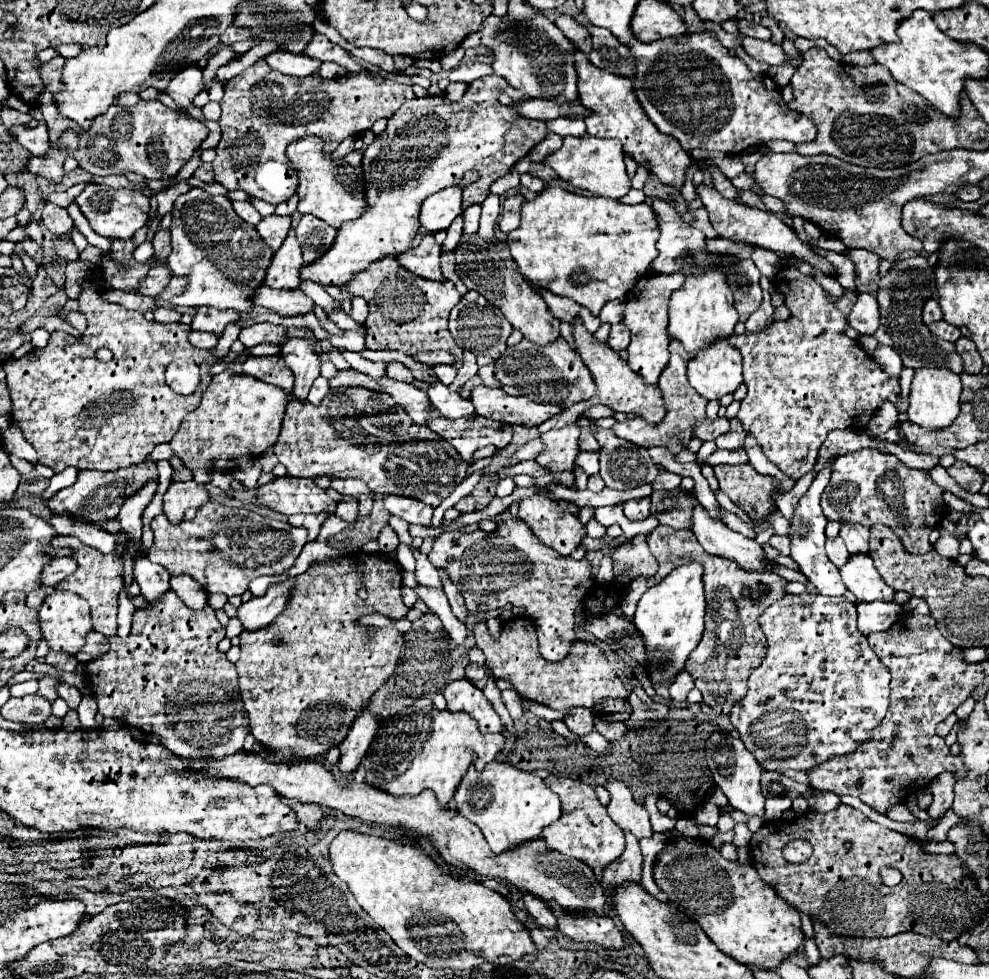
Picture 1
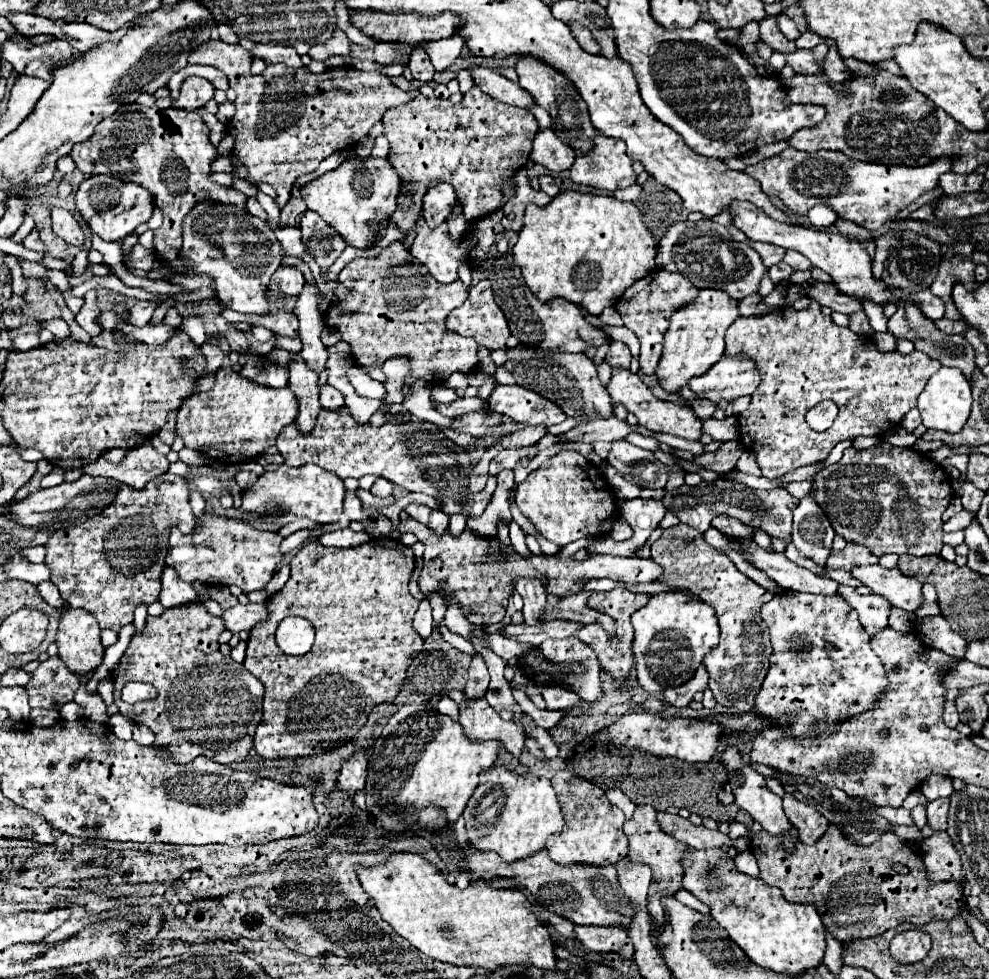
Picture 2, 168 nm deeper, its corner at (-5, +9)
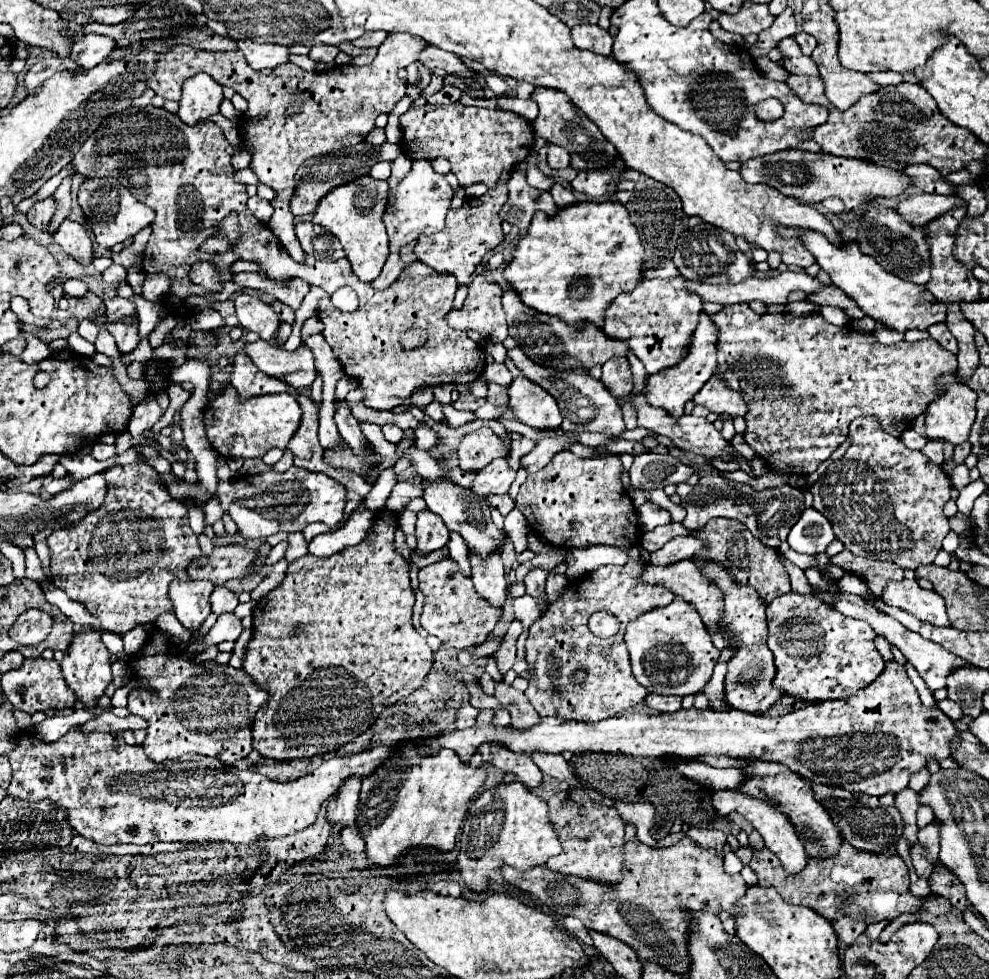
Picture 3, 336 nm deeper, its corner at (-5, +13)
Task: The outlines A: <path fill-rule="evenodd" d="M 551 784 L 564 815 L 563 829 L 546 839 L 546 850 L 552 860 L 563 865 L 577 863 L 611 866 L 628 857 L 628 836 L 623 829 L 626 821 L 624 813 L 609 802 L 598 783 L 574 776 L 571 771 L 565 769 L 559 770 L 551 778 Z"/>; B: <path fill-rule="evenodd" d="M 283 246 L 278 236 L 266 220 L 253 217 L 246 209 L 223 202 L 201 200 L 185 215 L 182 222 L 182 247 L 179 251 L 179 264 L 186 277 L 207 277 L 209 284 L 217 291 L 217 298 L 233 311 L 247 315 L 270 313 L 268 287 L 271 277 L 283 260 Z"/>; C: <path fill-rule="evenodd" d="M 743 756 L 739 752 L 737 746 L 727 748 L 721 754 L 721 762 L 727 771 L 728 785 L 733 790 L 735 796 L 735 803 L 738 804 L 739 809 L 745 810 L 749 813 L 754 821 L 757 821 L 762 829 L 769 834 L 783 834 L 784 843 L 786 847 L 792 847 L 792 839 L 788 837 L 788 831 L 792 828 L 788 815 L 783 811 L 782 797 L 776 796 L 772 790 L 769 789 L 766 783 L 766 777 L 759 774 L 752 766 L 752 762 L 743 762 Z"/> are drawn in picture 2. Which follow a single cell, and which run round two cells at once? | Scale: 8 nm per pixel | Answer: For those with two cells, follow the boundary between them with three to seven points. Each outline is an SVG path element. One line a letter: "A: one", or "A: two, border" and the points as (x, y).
A: one
B: one
C: one

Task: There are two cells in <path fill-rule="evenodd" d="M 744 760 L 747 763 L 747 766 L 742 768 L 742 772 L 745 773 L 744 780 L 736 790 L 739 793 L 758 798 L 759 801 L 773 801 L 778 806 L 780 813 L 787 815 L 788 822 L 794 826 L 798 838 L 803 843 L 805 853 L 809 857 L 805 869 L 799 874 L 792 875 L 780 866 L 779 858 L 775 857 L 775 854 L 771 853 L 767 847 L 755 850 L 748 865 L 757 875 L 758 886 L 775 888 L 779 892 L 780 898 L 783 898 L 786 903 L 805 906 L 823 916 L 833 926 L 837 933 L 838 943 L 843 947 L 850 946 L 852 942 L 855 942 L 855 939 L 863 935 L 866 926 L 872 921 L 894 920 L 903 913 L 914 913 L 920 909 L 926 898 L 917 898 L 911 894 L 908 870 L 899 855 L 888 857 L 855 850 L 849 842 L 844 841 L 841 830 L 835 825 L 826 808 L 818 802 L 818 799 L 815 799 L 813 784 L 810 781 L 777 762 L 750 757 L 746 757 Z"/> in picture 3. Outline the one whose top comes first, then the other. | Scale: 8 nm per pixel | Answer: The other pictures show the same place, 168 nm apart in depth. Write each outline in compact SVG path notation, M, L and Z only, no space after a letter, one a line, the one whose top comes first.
M746 757L744 760L747 763L747 766L742 768L742 772L745 773L744 780L736 790L739 793L758 798L759 801L773 801L778 806L780 813L786 814L788 822L794 826L808 857L834 858L842 847L844 837L826 808L818 802L818 799L815 799L813 784L783 764L750 757Z
M846 841L834 858L809 857L807 866L799 874L787 873L780 866L779 858L767 847L755 850L748 865L757 875L758 886L775 888L786 903L805 906L828 920L843 947L863 935L868 923L914 913L926 900L911 894L908 870L899 855L888 857L859 852Z

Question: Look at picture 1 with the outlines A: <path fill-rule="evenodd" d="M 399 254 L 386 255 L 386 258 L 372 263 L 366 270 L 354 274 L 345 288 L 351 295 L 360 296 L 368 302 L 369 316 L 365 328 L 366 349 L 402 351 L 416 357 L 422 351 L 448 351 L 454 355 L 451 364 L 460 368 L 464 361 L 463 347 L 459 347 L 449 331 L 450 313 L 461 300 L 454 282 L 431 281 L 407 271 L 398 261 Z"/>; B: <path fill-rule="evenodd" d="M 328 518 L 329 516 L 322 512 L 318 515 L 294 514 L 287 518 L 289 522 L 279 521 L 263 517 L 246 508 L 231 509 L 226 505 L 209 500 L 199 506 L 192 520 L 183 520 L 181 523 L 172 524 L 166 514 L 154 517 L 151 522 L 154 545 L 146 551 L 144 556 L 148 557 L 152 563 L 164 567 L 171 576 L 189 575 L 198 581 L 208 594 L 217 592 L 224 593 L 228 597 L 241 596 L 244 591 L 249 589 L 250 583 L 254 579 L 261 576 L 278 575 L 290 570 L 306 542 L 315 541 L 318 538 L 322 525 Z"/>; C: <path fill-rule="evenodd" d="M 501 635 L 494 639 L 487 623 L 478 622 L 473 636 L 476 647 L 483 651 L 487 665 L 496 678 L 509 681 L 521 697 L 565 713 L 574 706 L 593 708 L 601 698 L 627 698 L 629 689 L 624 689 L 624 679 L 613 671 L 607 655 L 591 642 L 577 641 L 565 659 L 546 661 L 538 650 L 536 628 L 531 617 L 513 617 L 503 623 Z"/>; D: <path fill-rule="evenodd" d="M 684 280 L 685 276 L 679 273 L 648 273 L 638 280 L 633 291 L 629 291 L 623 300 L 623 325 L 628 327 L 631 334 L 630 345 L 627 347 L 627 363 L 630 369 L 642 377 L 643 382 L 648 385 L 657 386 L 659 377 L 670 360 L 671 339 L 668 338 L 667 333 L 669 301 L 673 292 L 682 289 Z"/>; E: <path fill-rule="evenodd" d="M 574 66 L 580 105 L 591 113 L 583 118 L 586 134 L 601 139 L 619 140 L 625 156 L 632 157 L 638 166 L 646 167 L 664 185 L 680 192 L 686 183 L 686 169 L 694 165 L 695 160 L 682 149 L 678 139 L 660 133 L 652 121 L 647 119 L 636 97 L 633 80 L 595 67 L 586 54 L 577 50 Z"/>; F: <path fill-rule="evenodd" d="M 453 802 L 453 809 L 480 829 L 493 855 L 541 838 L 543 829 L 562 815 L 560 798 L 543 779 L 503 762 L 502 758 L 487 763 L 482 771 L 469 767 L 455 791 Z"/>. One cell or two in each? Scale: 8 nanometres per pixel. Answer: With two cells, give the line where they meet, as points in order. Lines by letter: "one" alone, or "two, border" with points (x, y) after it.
A: one
B: two, border (289, 522), (290, 525), (302, 526), (306, 530), (307, 541)
C: one
D: one
E: one
F: one

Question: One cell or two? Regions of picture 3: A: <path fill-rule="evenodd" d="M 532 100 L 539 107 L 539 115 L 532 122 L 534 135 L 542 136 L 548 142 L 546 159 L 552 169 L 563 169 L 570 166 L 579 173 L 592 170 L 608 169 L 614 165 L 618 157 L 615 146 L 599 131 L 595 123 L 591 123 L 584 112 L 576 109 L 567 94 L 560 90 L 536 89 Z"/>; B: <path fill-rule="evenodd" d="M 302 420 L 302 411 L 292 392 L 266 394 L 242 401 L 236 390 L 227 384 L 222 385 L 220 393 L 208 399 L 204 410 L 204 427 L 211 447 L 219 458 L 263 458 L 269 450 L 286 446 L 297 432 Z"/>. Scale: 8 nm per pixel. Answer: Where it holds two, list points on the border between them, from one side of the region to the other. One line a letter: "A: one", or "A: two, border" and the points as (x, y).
A: two, border (548, 143), (560, 145), (568, 153), (570, 165)
B: one

